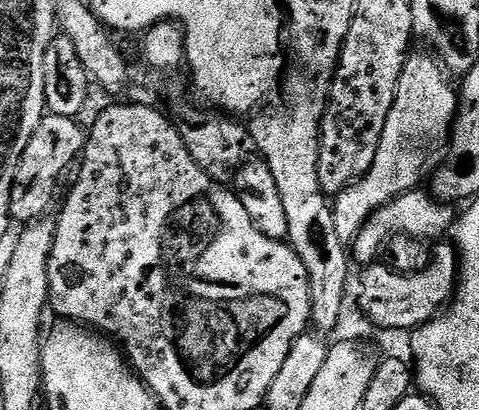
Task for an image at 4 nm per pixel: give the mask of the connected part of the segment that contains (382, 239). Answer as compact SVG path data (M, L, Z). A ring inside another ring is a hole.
M417 189L400 195L392 202L387 203L381 211L376 211L366 221L363 229L356 234L350 244L350 255L353 260L361 263L361 268L367 269L377 262L376 259L387 248L389 242L400 235L408 235L410 238L423 239L425 241L440 241L444 235L453 230L458 215L452 212L449 204L433 197L427 190Z

